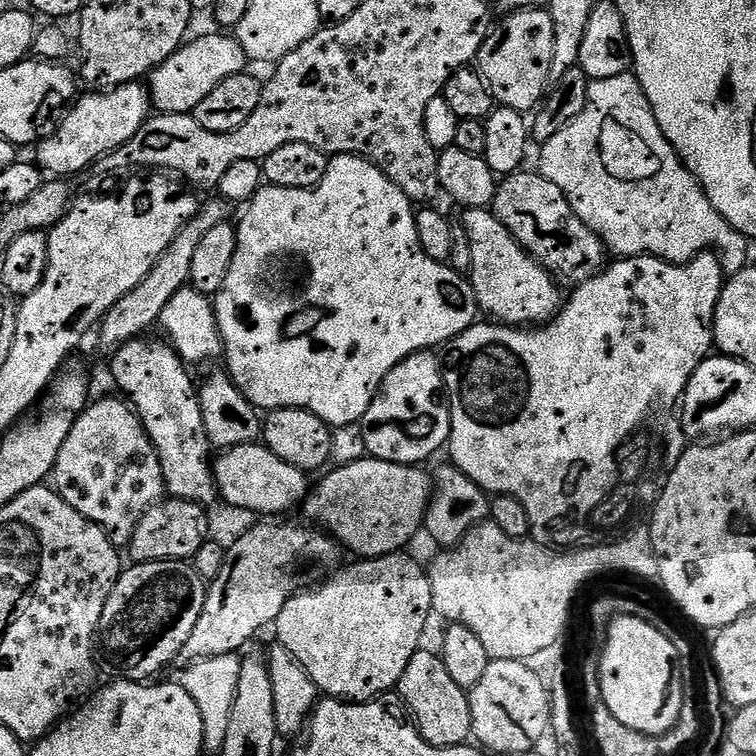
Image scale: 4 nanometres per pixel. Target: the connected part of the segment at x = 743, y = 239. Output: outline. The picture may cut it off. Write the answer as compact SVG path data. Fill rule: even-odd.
M631 71L618 74L618 78L591 81L586 110L582 110L566 130L558 130L558 134L547 140L539 151L540 175L566 194L566 202L570 202L574 214L598 234L613 257L653 256L669 260L671 264L689 264L698 253L711 250L720 257L725 277L749 267L748 237L734 230L734 226L714 210L702 186L662 134L658 118L654 118L654 110L650 110L650 102Z

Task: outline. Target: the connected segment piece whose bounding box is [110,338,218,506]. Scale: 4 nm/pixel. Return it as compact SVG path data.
M152 338L131 340L117 352L111 353L112 376L116 379L117 386L125 392L121 393L136 409L150 442L156 448L158 462L164 475L165 493L178 500L211 506L218 500L212 461L214 449L208 440L206 426L202 422L197 381L192 381L192 376L188 373L191 371L171 343L163 339L148 339Z

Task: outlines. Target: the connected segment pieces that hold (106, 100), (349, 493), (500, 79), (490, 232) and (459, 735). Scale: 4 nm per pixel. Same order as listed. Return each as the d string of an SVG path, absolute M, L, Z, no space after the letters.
M143 83L123 84L111 90L88 90L73 103L64 121L45 140L35 145L35 163L49 177L69 178L84 172L92 163L117 152L150 119L150 97Z
M363 458L364 460L352 460L349 464L344 464L341 468L336 468L333 472L325 471L323 475L319 477L320 481L315 481L314 487L309 491L308 495L304 497L302 501L302 509L309 516L309 521L315 522L323 531L327 532L341 549L353 552L353 557L356 558L375 558L378 556L390 556L399 553L416 535L421 535L424 527L424 515L428 512L428 505L431 504L434 495L434 480L431 475L428 476L423 471L425 470L420 466L413 466L410 464L399 464L398 462L386 462L385 460L374 460L371 458Z
M543 7L522 8L509 11L507 14L509 16L501 24L499 21L482 42L478 57L478 71L488 83L493 101L499 107L528 114L539 109L550 88L550 62L554 58L554 22L551 14Z
M491 207L463 209L462 223L470 238L472 289L476 306L485 317L509 326L544 326L562 307L561 285L502 226Z
M427 650L410 658L398 685L398 695L404 702L411 723L416 725L422 739L435 748L459 748L469 743L472 736L472 719L468 692L446 670L443 659Z

